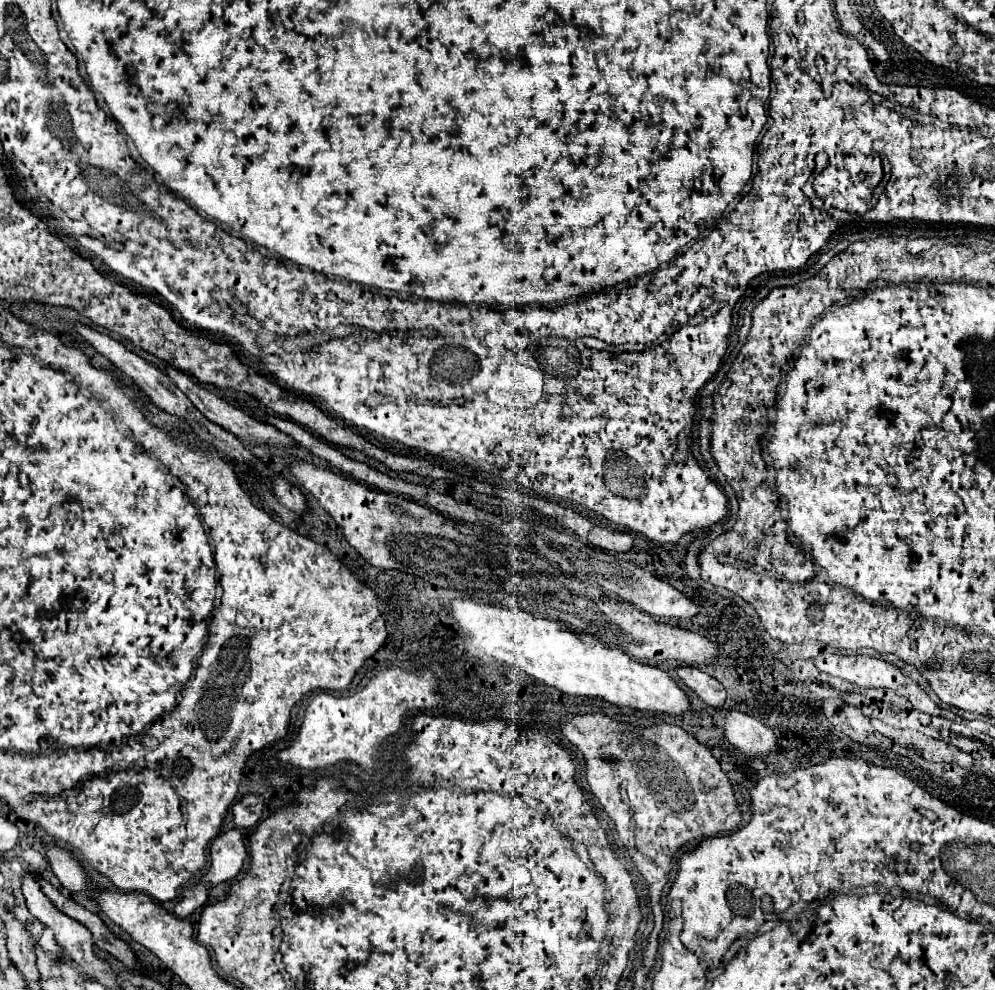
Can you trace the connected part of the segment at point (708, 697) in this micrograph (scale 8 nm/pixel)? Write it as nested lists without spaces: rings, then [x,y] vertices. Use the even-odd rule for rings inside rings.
[[[679,666],[679,668],[675,668],[675,674],[705,704],[709,704],[713,708],[723,708],[723,702],[725,702],[727,694],[725,694],[725,688],[713,676],[701,672],[695,666]]]

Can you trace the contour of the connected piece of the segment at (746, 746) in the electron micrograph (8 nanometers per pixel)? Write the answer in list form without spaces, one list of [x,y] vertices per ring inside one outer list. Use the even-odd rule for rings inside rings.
[[[729,710],[723,714],[723,730],[727,740],[743,754],[757,756],[777,752],[777,738],[773,730],[739,710]]]

